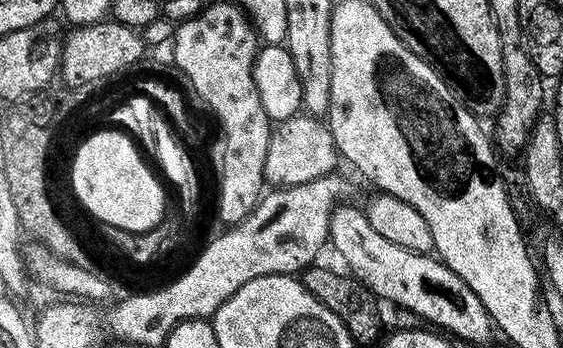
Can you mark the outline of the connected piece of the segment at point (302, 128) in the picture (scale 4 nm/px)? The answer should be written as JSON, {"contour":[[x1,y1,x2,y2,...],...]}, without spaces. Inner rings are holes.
{"contour":[[299,113,273,126,267,147,265,180,274,187,301,185,333,174,340,156,327,124,311,114]]}

